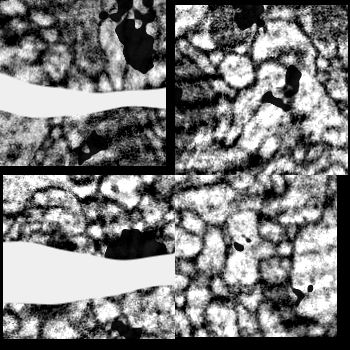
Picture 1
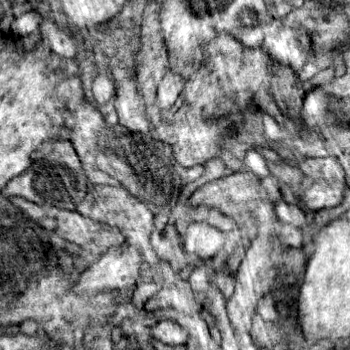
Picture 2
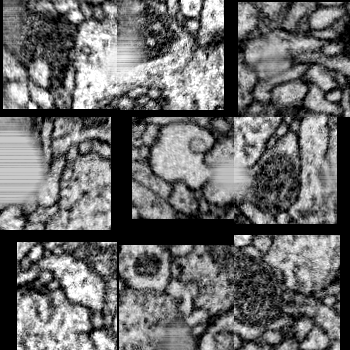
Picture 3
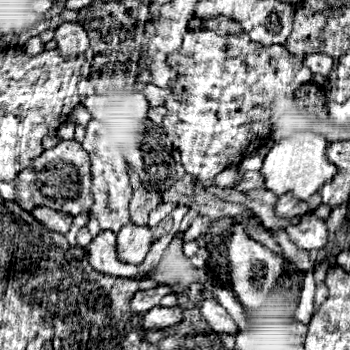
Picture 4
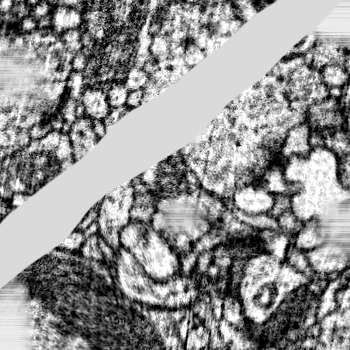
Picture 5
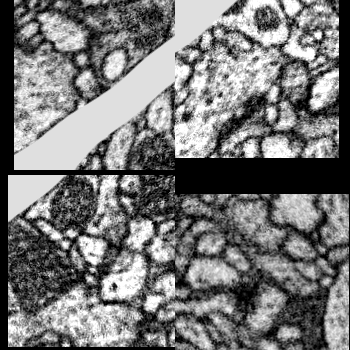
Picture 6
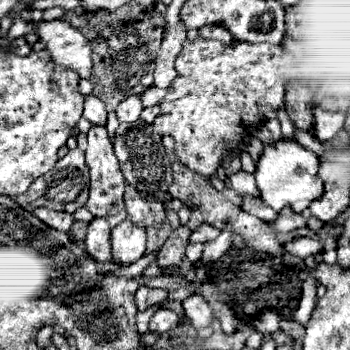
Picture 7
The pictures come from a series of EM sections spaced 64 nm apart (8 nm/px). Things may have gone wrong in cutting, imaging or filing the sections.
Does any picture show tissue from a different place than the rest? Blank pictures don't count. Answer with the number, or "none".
none

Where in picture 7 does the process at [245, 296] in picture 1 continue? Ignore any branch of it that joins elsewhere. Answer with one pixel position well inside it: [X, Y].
[270, 319]

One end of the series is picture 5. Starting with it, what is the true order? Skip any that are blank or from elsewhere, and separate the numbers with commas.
5, 4, 7, 3, 6, 2, 1

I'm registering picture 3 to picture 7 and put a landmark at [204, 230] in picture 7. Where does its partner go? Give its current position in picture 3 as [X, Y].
[311, 341]

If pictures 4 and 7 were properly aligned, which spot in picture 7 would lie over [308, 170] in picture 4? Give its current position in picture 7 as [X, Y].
[301, 183]

